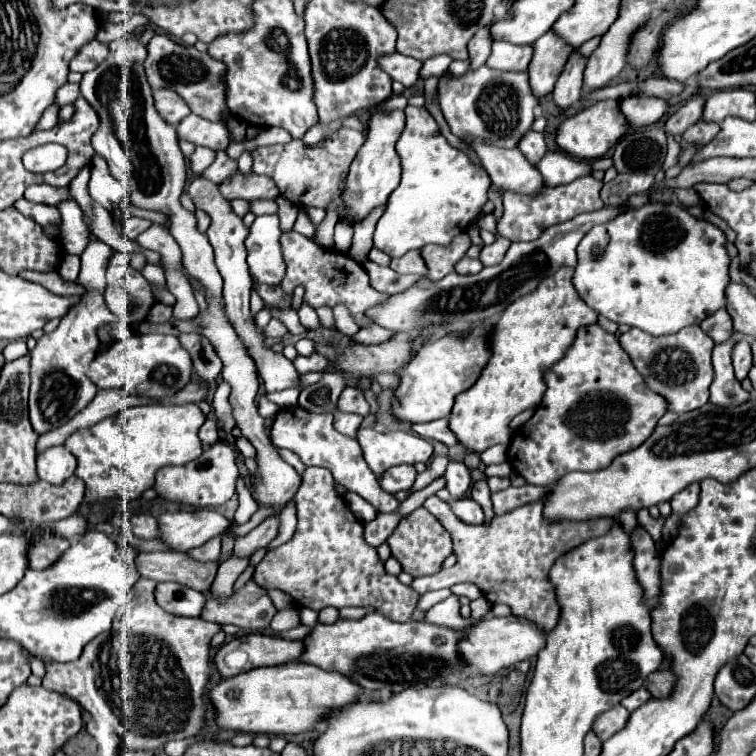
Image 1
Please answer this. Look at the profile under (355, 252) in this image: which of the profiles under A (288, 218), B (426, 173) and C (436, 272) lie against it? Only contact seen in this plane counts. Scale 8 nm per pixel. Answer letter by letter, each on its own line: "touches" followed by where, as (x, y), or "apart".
A: apart
B: touches (375, 226)
C: apart

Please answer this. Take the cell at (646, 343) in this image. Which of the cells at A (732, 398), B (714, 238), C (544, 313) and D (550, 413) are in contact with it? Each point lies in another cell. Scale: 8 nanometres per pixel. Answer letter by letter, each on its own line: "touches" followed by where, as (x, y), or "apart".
A: touches (713, 372)
B: touches (663, 334)
C: apart
D: touches (641, 375)

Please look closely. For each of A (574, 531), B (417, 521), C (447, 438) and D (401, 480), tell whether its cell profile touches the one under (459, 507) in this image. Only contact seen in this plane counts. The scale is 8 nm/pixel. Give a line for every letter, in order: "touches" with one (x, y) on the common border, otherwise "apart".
A: touches (460, 518)
B: apart
C: apart
D: apart

